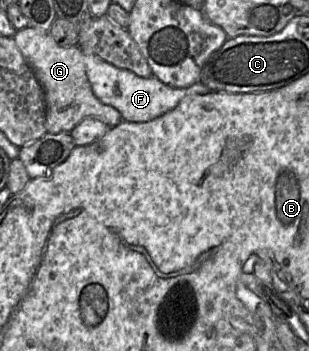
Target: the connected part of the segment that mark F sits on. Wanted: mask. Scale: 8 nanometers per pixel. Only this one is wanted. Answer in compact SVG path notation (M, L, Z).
M84 54L84 64L94 95L103 104L110 105L118 110L123 121L150 121L175 108L188 95L211 92L209 88L200 82L188 87L176 88L163 83L153 75L140 77L129 70L115 67L93 55Z

